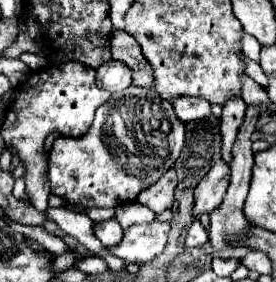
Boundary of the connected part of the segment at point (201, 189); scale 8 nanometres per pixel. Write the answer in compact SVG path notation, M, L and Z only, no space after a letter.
M217 160L195 188L195 208L193 208L195 218L199 218L203 212L209 214L223 202L229 180L231 180L229 164Z

